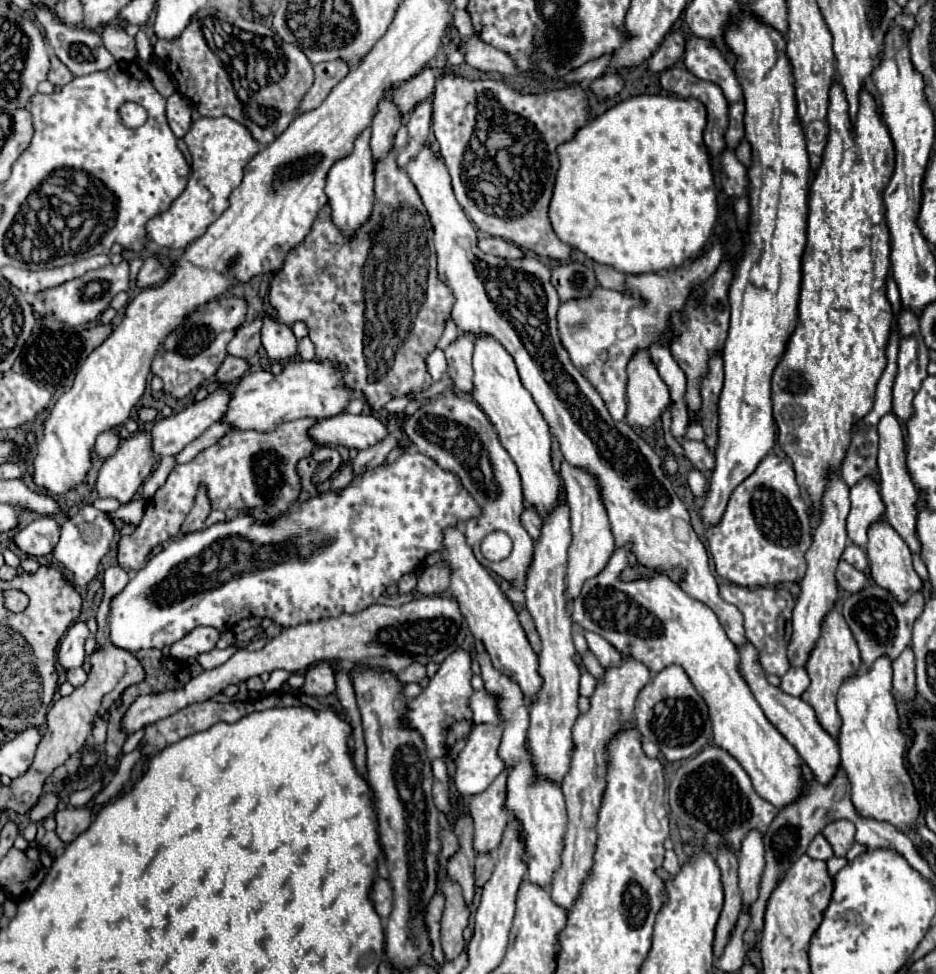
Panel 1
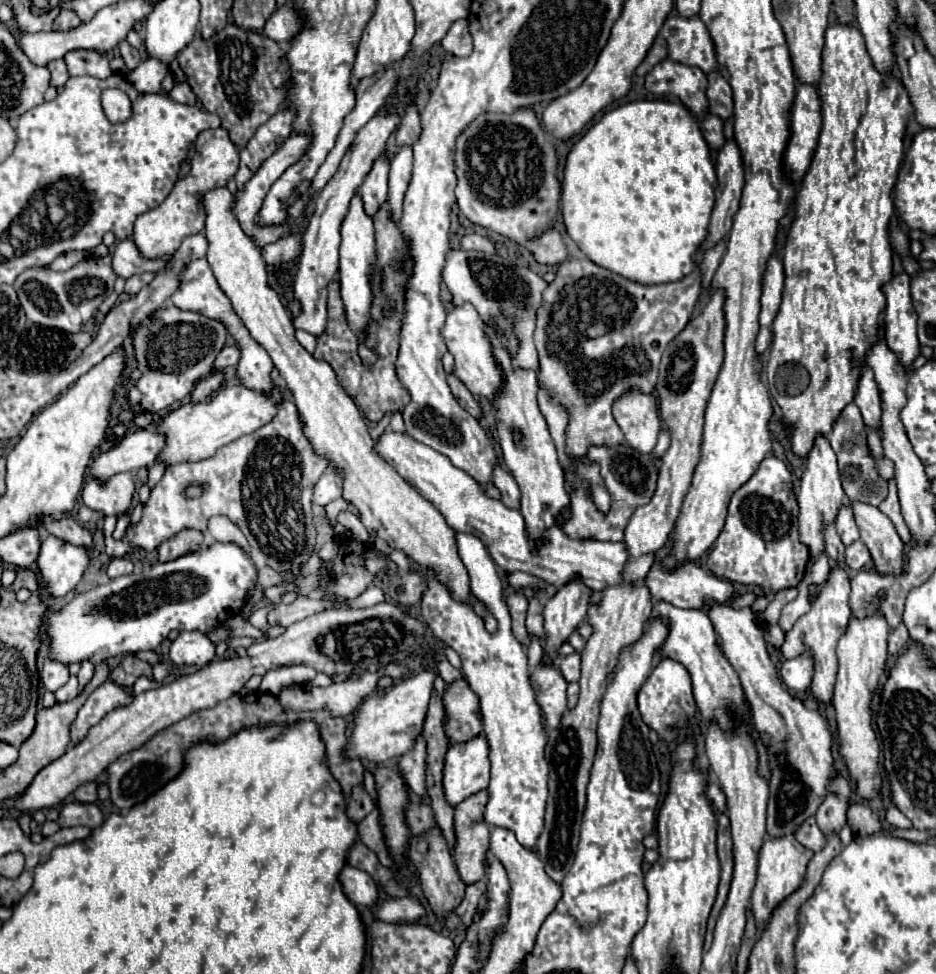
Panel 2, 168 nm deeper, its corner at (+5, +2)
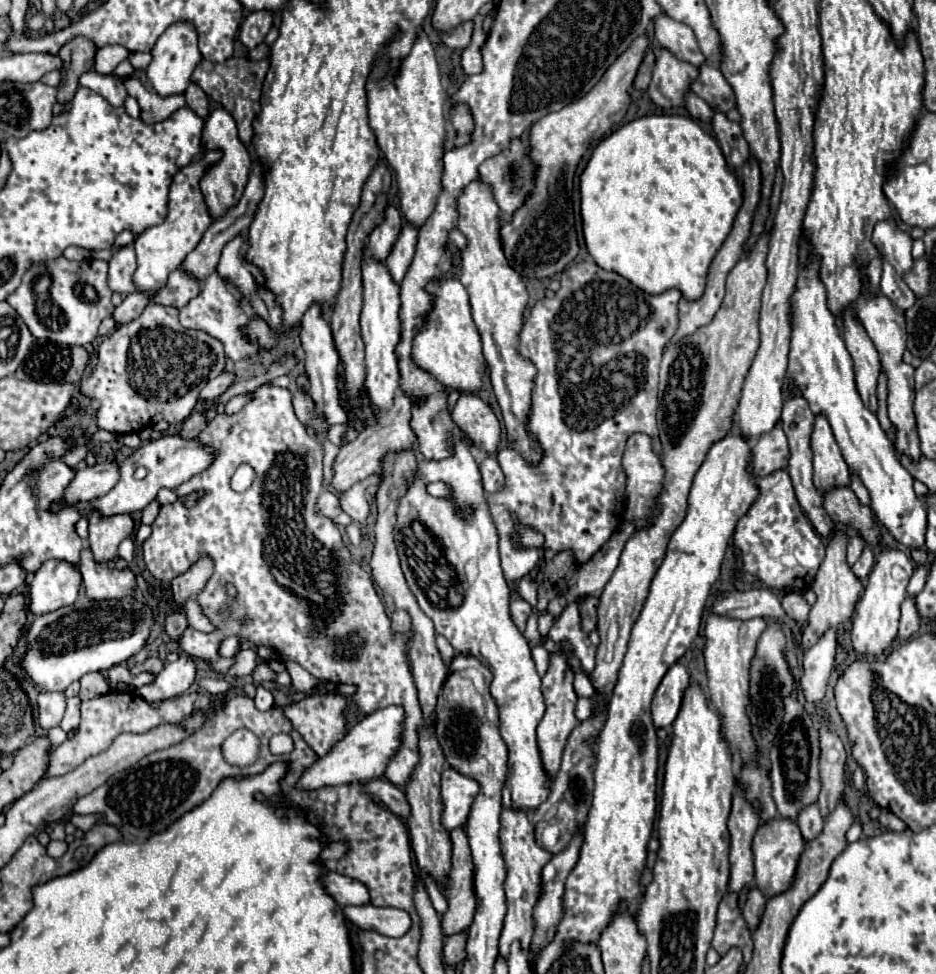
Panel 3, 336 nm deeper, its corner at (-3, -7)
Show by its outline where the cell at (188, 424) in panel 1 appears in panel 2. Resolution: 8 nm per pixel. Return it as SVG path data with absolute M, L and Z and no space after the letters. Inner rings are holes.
M150 428L126 434L108 452L96 456L96 460L90 466L90 478L106 482L110 476L118 472L134 472L148 464L152 466L162 446L164 436L156 434Z

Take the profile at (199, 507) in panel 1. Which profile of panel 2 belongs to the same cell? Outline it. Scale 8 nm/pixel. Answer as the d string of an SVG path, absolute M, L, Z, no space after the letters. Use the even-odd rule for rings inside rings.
M184 530L158 548L158 562L176 560L178 556L184 556L186 552L196 552L198 548L202 548L202 544L204 544L202 532Z

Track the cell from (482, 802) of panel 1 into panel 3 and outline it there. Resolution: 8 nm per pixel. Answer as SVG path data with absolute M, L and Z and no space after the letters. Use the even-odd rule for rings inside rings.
M458 827L450 831L452 839L452 871L448 885L448 911L442 917L442 931L452 935L466 929L476 913L476 893L474 893L474 863L470 855L470 845L466 829Z

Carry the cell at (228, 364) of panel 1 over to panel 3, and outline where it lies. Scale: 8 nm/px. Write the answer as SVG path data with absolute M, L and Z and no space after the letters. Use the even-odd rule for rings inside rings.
M204 409L200 411L194 411L182 425L182 437L198 437L202 431L206 429L206 415L204 415Z

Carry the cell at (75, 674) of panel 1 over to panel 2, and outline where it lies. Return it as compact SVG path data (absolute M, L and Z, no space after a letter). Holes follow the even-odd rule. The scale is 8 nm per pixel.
M70 676L70 680L56 692L56 702L62 704L66 700L72 700L78 696L78 680L74 676Z

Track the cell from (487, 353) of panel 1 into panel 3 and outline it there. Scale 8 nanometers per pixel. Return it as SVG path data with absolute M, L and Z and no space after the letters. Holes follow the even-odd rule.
M442 279L438 285L430 283L428 291L436 297L436 301L434 309L428 313L424 329L414 339L412 357L418 367L434 375L444 387L456 387L464 393L478 393L484 383L486 363L480 333L470 313L468 293L458 279Z

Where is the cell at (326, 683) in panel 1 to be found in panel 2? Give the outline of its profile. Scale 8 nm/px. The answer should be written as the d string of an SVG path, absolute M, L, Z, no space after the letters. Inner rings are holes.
M390 664L390 666L384 666L382 670L378 670L378 672L374 672L374 674L366 672L366 674L362 674L358 680L346 680L346 682L330 684L330 686L324 686L324 688L314 688L314 686L310 686L310 684L292 686L288 692L280 692L280 694L278 694L278 700L280 700L282 708L288 710L288 712L304 712L304 710L322 710L322 708L328 708L332 716L336 716L336 718L346 718L346 716L350 716L350 714L360 706L360 702L362 702L368 694L374 692L376 682L378 682L378 678L380 678L382 674L390 674L392 678L402 678L404 668Z

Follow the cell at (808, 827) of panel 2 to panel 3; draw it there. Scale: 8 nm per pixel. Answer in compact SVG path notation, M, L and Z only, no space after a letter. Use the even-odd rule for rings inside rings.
M810 805L810 809L804 809L804 811L798 815L798 827L800 827L802 837L804 837L806 841L812 841L812 839L816 839L816 837L822 833L824 819L822 819L820 813L818 813L818 805Z

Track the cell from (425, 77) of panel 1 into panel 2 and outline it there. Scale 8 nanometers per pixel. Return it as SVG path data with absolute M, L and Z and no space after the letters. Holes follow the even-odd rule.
M386 106L382 108L352 140L350 148L346 150L336 174L328 180L328 184L316 194L314 198L314 214L310 216L306 234L304 234L304 252L298 264L298 272L294 278L294 300L300 302L302 312L292 320L294 328L310 332L314 338L318 338L326 330L326 288L328 282L338 272L338 248L340 248L340 226L348 212L350 200L358 192L362 180L368 176L374 160L384 152L388 136L398 126L398 114L394 108Z

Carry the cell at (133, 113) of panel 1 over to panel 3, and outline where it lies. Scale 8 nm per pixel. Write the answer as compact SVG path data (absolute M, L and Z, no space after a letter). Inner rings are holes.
M88 69L88 71L84 71L80 75L80 85L88 87L88 89L94 89L96 93L100 93L114 107L124 105L124 101L128 97L120 77L116 77L116 75L100 75L94 69Z

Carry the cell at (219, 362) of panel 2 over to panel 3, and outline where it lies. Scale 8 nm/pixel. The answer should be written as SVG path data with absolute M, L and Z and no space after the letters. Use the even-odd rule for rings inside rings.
M222 371L216 379L210 379L208 383L206 383L206 387L202 389L202 393L200 393L200 399L214 399L214 397L220 397L232 383L234 383L234 379L236 379L236 375L234 373L230 373L230 371Z

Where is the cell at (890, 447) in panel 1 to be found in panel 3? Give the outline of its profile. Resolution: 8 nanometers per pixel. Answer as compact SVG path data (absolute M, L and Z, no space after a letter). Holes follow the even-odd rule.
M848 309L842 317L842 331L844 331L844 343L846 349L854 361L854 375L856 375L856 389L866 405L868 411L874 415L878 413L878 397L876 397L876 385L880 377L880 359L878 353L866 337L866 331L856 321L854 311Z

